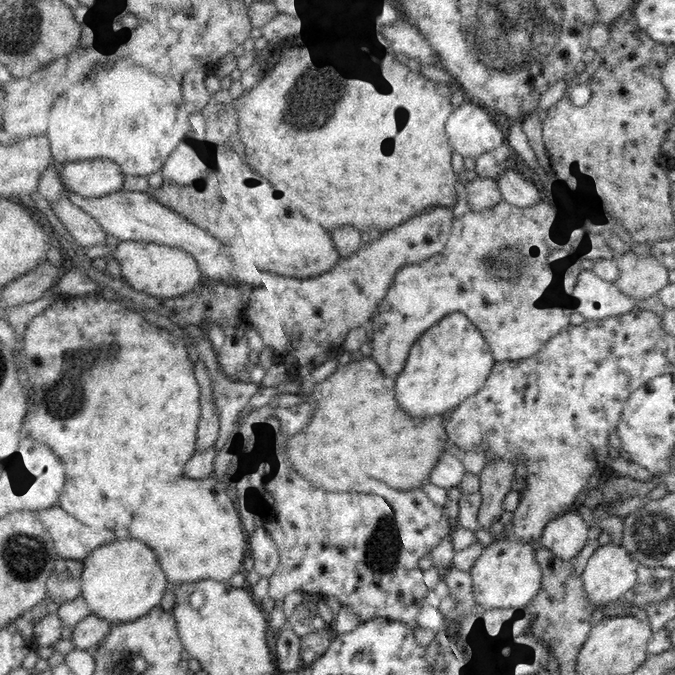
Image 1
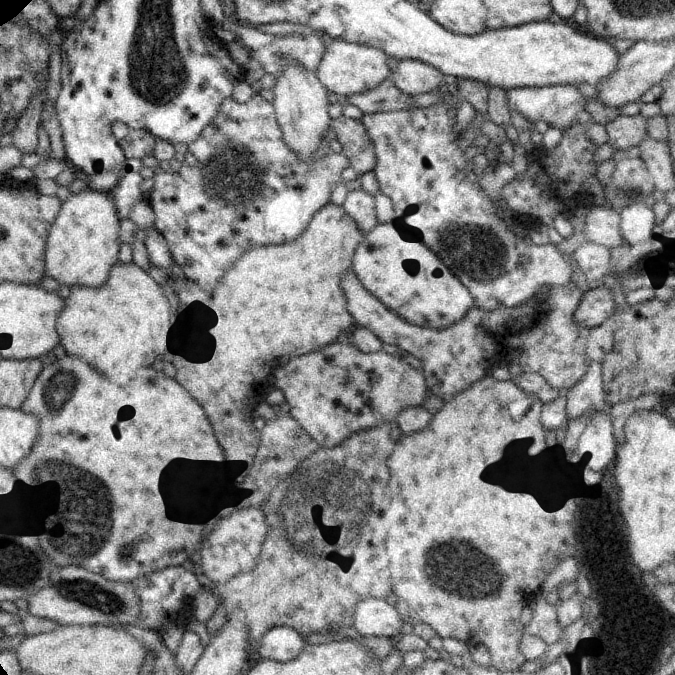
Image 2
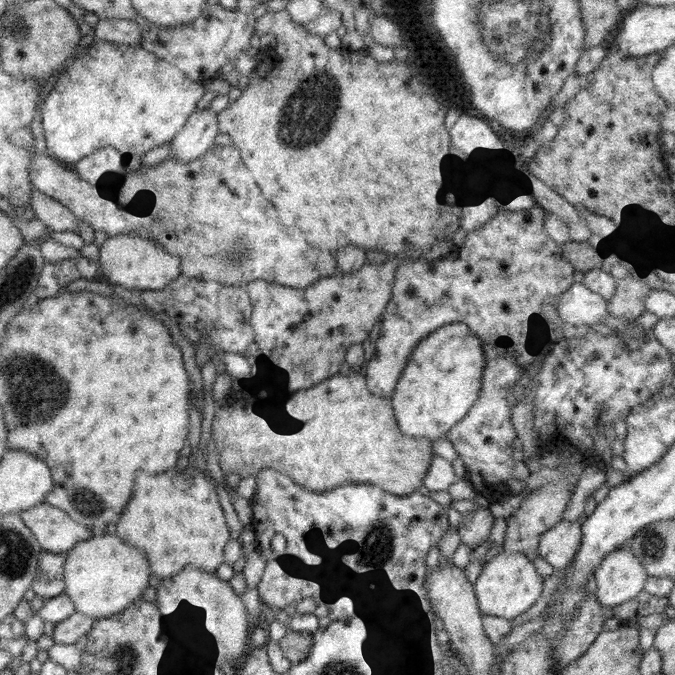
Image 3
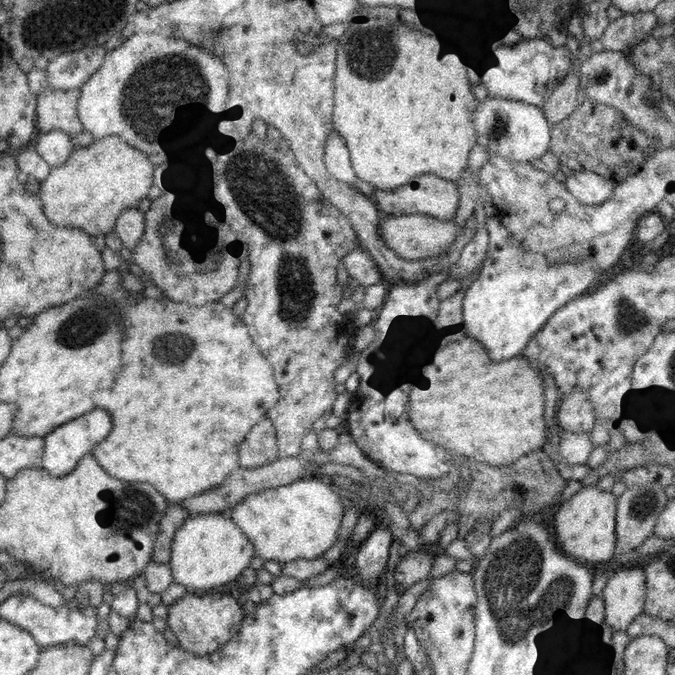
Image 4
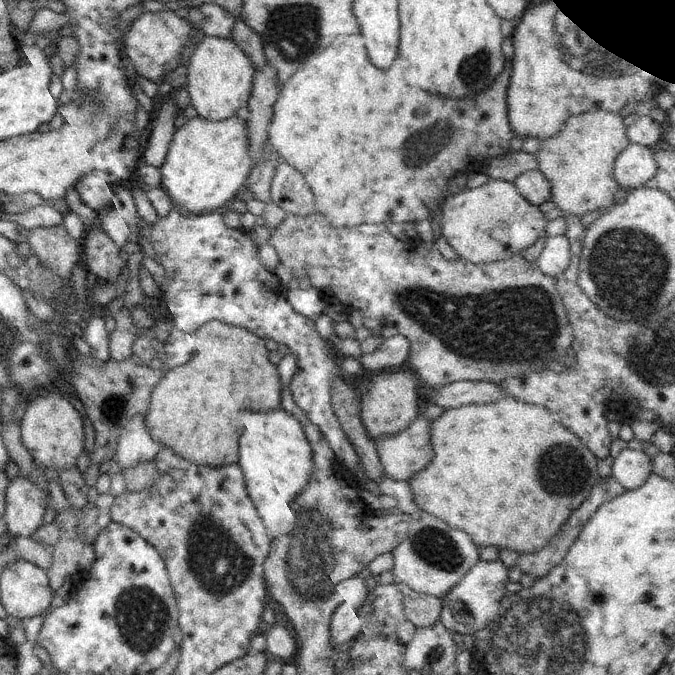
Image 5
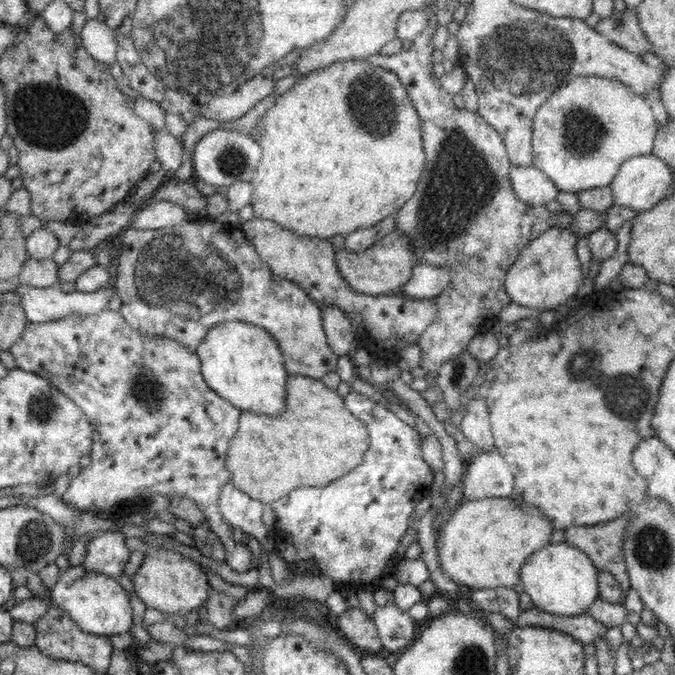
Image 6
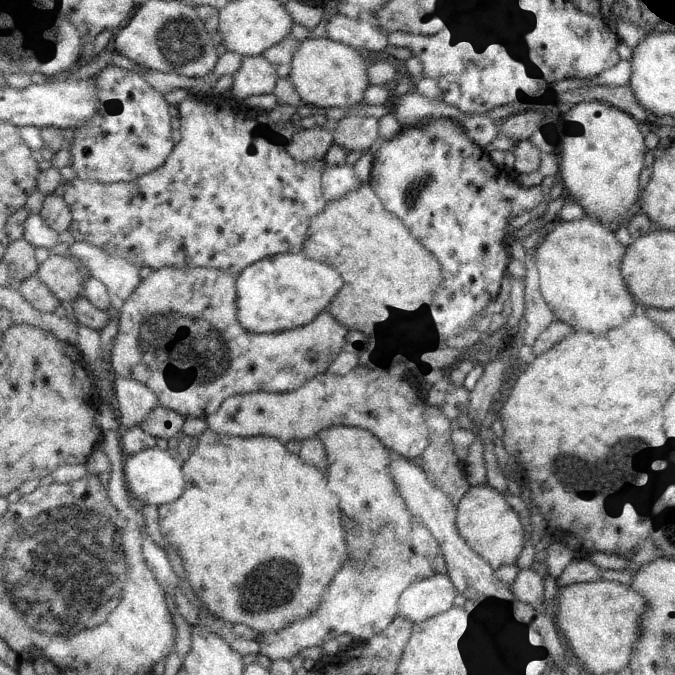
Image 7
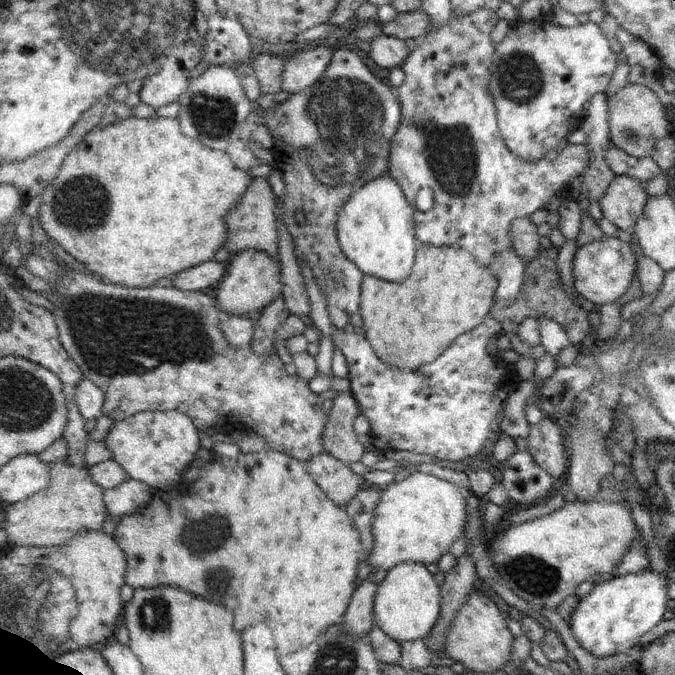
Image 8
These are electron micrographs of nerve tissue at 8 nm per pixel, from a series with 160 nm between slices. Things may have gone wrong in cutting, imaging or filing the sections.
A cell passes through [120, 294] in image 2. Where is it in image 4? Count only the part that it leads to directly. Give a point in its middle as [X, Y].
[300, 521]

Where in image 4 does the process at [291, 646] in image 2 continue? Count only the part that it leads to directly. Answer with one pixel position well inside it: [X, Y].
[56, 147]

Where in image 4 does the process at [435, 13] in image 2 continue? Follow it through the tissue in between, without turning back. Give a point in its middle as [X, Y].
[625, 592]

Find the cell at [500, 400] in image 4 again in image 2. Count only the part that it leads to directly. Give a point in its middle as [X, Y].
[282, 298]

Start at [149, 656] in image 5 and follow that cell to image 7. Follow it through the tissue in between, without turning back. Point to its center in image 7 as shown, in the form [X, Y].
[129, 133]

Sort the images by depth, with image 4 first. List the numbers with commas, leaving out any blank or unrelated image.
4, 5, 8, 6, 7, 1, 3, 2

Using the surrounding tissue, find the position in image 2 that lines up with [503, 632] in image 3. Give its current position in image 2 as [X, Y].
[326, 35]

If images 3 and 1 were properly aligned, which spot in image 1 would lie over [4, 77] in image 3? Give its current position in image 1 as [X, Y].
[8, 85]

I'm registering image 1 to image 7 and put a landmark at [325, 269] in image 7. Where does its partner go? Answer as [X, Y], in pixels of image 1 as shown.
[424, 398]

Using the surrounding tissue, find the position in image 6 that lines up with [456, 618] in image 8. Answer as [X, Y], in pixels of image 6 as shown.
[539, 627]

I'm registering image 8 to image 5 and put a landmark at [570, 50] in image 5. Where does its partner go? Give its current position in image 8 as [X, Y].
[64, 588]

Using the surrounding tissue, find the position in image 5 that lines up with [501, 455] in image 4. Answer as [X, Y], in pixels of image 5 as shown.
[161, 409]

